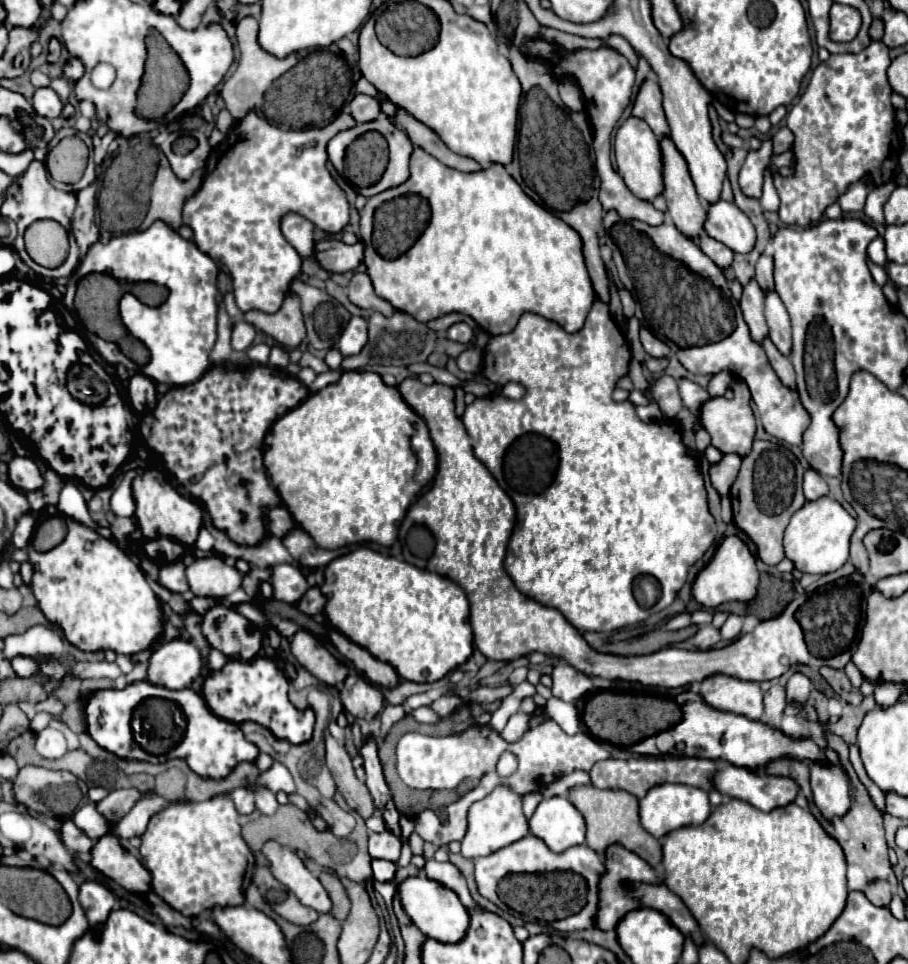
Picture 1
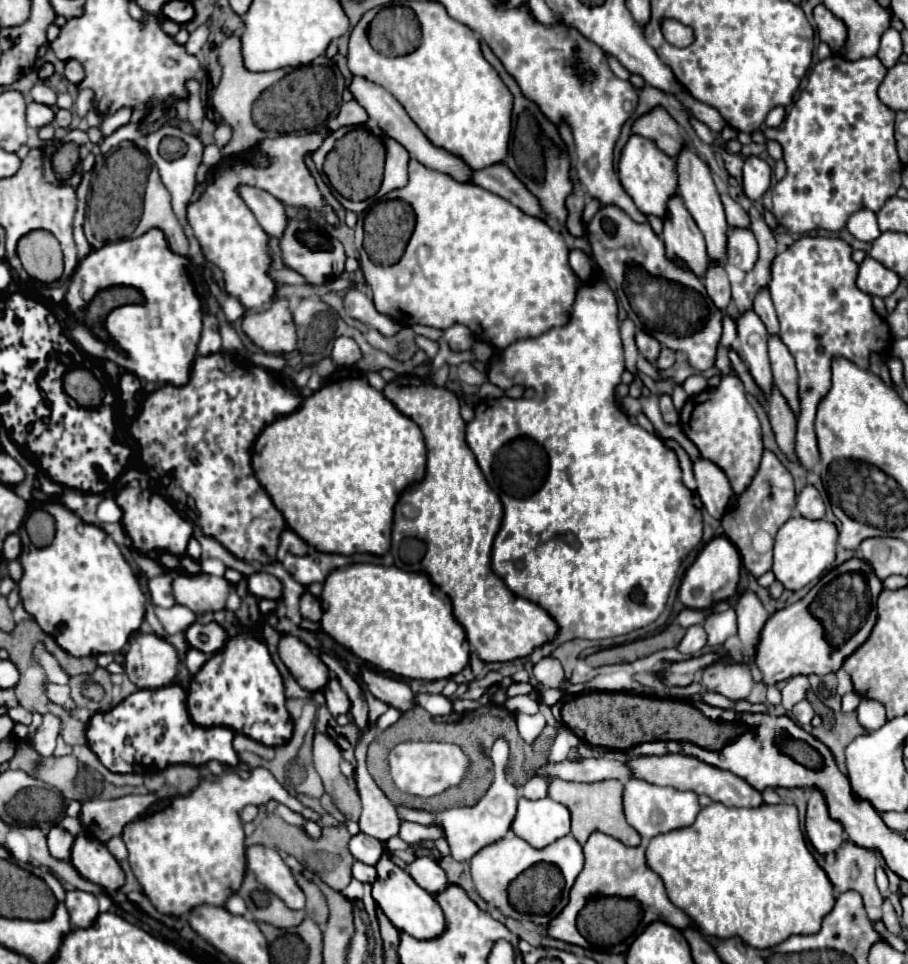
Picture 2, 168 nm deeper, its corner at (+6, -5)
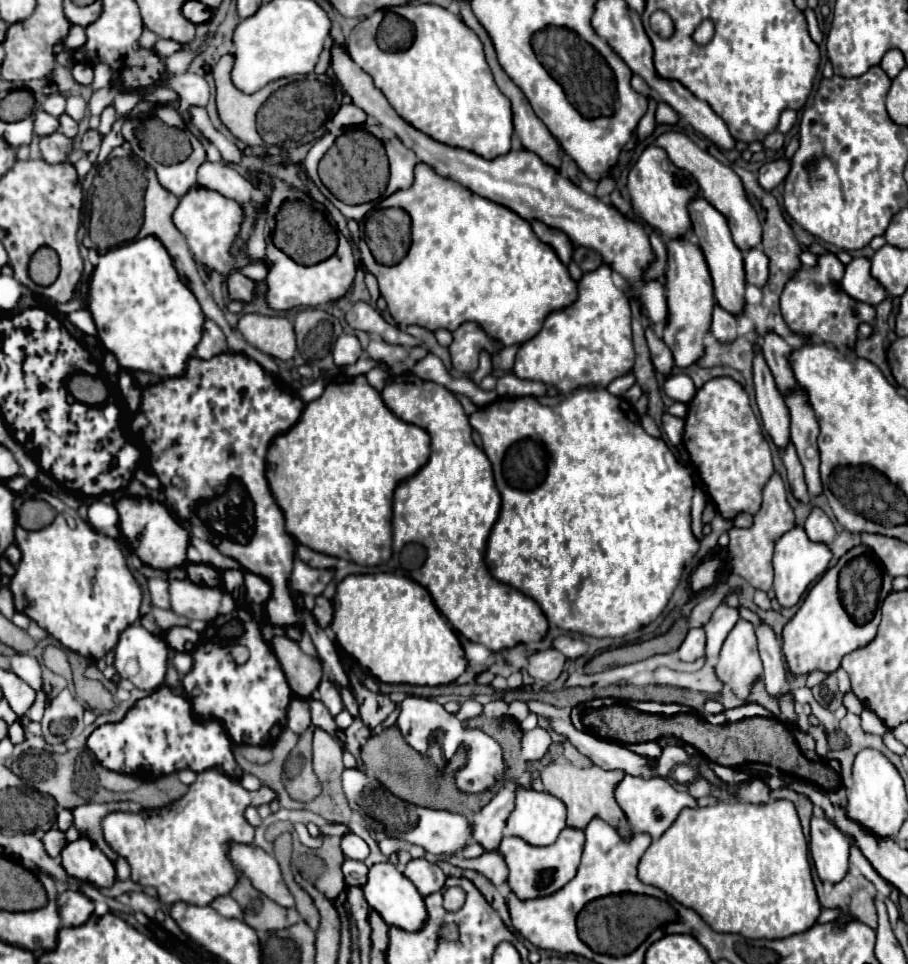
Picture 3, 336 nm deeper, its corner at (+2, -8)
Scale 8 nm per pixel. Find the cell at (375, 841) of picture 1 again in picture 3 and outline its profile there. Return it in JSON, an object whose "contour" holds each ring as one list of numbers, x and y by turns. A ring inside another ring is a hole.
{"contour":[[355,834,341,836,341,850,351,860,365,860,367,854,369,854,367,844,359,836,355,836]]}

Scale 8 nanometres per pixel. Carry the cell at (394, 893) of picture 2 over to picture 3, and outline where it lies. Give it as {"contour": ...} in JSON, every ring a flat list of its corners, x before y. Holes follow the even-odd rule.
{"contour":[[373,864,369,868,367,874,367,882,363,884,363,896,367,900,367,904,377,910,381,914,381,918,389,924,389,926,397,926,409,932,419,930,425,920,427,920,427,910,425,910,425,902,423,896,417,892,417,888,391,864]]}

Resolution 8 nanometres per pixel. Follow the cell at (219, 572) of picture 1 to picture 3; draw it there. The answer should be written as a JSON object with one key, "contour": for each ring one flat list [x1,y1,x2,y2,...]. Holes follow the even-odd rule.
{"contour":[[171,580,171,610,189,620,211,622,219,614,221,590,193,584,191,580]]}

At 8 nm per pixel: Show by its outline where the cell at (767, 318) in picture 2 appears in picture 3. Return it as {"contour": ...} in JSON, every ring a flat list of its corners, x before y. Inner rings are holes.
{"contour":[[769,332,767,336,763,336,761,350,763,350,763,358,775,378,779,392,783,396,787,396,797,386,793,372,791,372,791,366,789,366,789,360,787,360,787,356,791,354,791,346,781,336]]}

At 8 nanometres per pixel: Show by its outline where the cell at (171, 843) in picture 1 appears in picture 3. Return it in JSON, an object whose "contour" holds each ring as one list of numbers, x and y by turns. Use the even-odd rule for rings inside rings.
{"contour":[[205,770,197,774,197,780,189,786,189,792,171,802,169,806,155,808,155,810,141,810,137,814,133,812,111,812,101,820,103,838,105,842,129,862,131,868,131,880,141,886,155,886,159,892,159,900,163,904,175,904,175,902,187,902,197,906,211,904,217,896,229,894,231,888,237,884,237,872,227,856,231,842,251,844,253,842,253,826,243,818,243,812,247,806,261,806,275,800,275,792,267,786,263,786,257,792,247,792,239,782,231,780,225,774,219,774,215,770]]}

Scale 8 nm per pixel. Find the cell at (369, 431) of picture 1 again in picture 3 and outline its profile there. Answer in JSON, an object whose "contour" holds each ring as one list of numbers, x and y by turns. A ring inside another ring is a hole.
{"contour":[[337,374,333,376,323,394,309,402,301,414,301,420,285,434,277,436,273,440,273,444,269,446,269,456,267,456,267,482,269,482,269,488,271,488,271,494,273,498,277,500,277,504,283,508,283,516,285,516,285,526,287,526,287,532,303,546,315,550,315,552,321,552,321,554,329,554,329,556,337,556,337,558,343,558,343,560,351,560,355,564,361,564,361,566,377,566,383,562,383,548,385,548,385,562,391,558,391,544,393,544,393,538,391,538,391,504,393,504,393,488,403,480,403,478,409,478,413,476,419,468,423,468,429,460,429,434,423,430,423,428,417,428,413,424,407,424,403,420,399,420,387,406,385,402,381,400,379,392,375,388,369,386,367,378,365,376,345,376,345,374]]}

